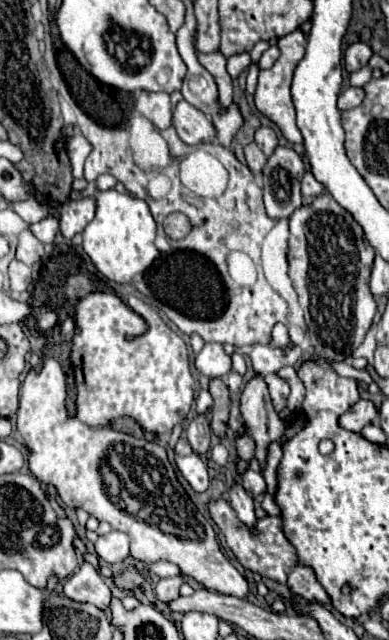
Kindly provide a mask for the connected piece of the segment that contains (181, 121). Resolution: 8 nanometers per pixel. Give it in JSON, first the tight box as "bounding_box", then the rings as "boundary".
{"bounding_box":[173,100,217,146],"boundary":[[[181,100],[173,110],[173,126],[179,138],[189,146],[197,146],[201,142],[213,142],[217,136],[209,116],[205,116],[201,110],[193,108],[185,100]]]}

